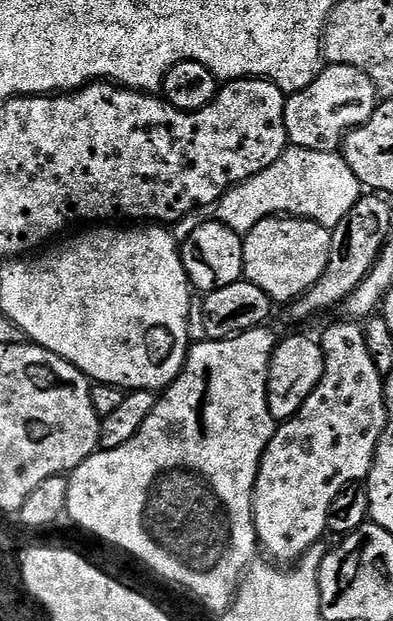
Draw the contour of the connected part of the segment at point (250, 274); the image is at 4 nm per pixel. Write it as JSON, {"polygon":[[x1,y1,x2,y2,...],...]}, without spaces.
{"polygon":[[267,217,243,234,243,239,243,280,254,283,254,287,262,287,273,303,291,303,314,287,314,283,322,279,332,254,332,230,306,217]]}

